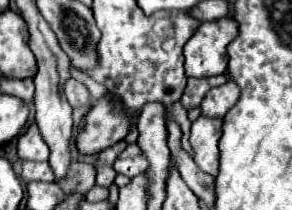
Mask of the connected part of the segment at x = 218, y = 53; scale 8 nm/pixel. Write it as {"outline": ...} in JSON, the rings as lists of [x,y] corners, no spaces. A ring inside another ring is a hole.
{"outline":[[[222,17],[212,23],[202,23],[184,47],[184,69],[188,77],[222,75],[228,65],[226,47],[236,37],[236,21]]]}

